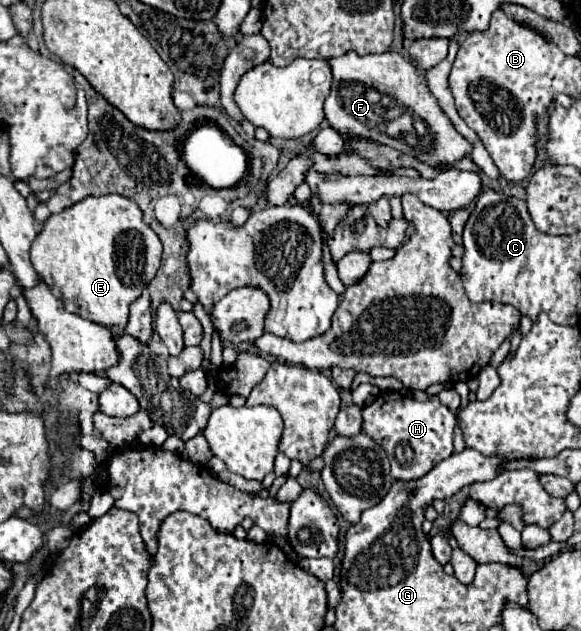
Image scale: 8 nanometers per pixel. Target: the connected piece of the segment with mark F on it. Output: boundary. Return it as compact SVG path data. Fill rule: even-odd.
M346 53L344 57L334 57L328 63L332 67L334 81L324 103L324 113L326 121L336 131L350 131L370 137L428 165L452 163L470 155L472 145L454 129L450 119L438 107L436 97L428 91L424 75L418 73L406 57L398 53L364 57ZM388 97L396 101L394 107L388 107ZM406 115L410 115L410 125L406 123ZM396 123L400 129L396 129Z

